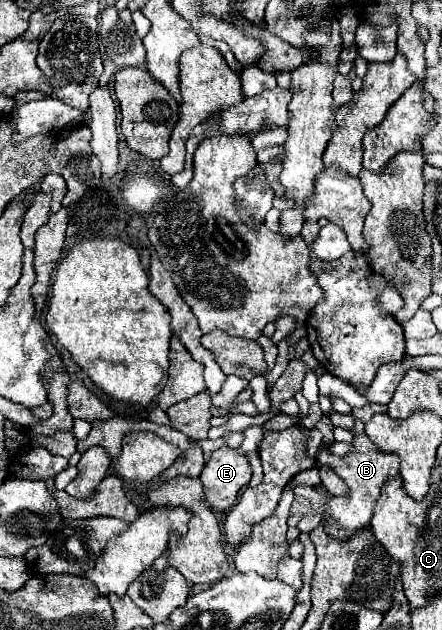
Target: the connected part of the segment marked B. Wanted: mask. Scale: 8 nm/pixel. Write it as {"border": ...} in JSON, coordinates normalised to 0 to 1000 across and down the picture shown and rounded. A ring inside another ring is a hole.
{"border":[[[803,690],[799,694],[799,716],[781,725],[747,725],[747,719],[731,711],[731,738],[744,738],[790,770],[790,786],[781,789],[749,789],[735,795],[735,786],[704,773],[667,773],[667,789],[690,789],[699,795],[699,817],[726,814],[726,833],[740,849],[749,849],[762,859],[785,859],[808,843],[830,840],[839,830],[839,821],[848,814],[848,798],[862,786],[862,773],[880,760],[903,757],[903,725],[889,719],[857,719],[830,690]]]}

